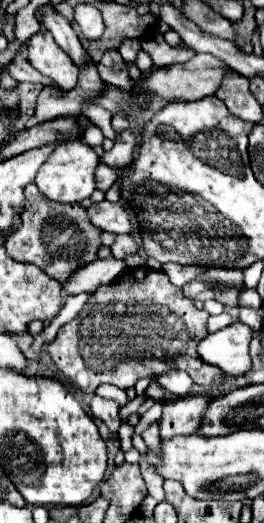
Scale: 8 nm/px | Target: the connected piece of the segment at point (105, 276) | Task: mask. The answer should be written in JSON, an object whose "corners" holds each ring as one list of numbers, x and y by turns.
{"corners":[[107,258,107,260,95,260,83,268,79,268,79,272,75,272,69,280,67,286,63,286,63,290,67,294,81,294,81,292,95,292,95,288,103,286,103,284,113,284,127,268,125,262,117,260,117,258]]}

